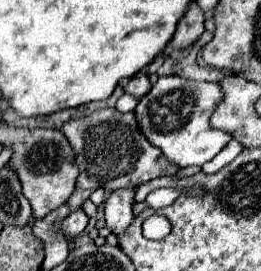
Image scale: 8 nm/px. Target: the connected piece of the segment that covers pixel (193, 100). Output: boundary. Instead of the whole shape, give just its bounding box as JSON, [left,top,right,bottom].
[136,75,232,167]

